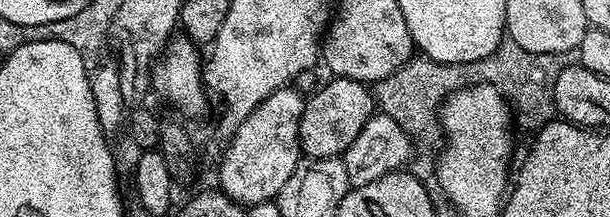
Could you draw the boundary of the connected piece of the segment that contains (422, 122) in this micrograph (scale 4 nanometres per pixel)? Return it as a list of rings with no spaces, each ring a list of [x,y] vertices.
[[[504,49],[504,53],[493,51],[496,57],[489,55],[470,63],[438,63],[423,55],[413,56],[403,62],[398,71],[386,79],[375,82],[374,101],[379,112],[390,115],[402,131],[415,139],[424,149],[435,150],[442,141],[440,127],[440,107],[444,100],[467,85],[493,85],[504,94],[517,126],[529,131],[540,129],[553,120],[556,105],[548,105],[548,89],[544,89],[544,73],[516,49]]]

